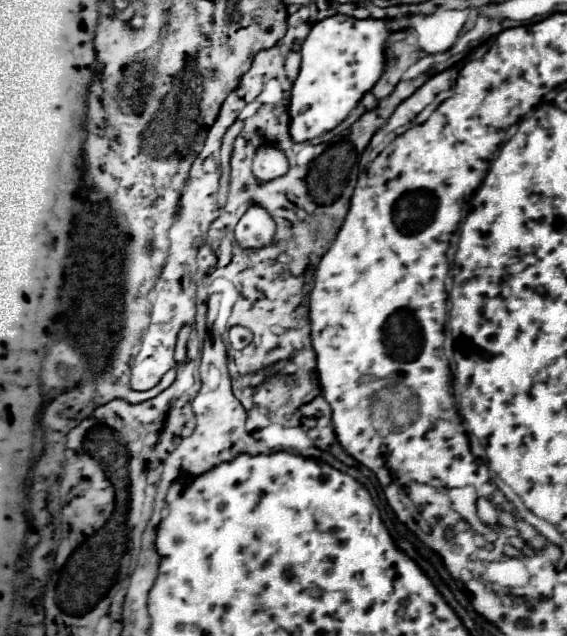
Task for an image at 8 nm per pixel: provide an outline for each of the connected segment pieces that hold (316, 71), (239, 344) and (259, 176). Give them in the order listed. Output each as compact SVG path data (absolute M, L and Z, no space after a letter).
M344 14L324 18L312 26L302 44L302 66L290 94L288 114L292 122L288 124L288 132L292 142L306 142L330 132L352 112L384 72L384 44L392 34L390 20L358 20Z
M240 326L230 328L230 346L234 350L242 350L250 342L250 338L252 338L252 334L248 334L246 330L240 330Z
M270 144L258 148L258 154L252 164L252 172L258 182L264 184L268 180L274 180L274 178L286 174L286 170L288 170L288 160L282 150L278 150Z

